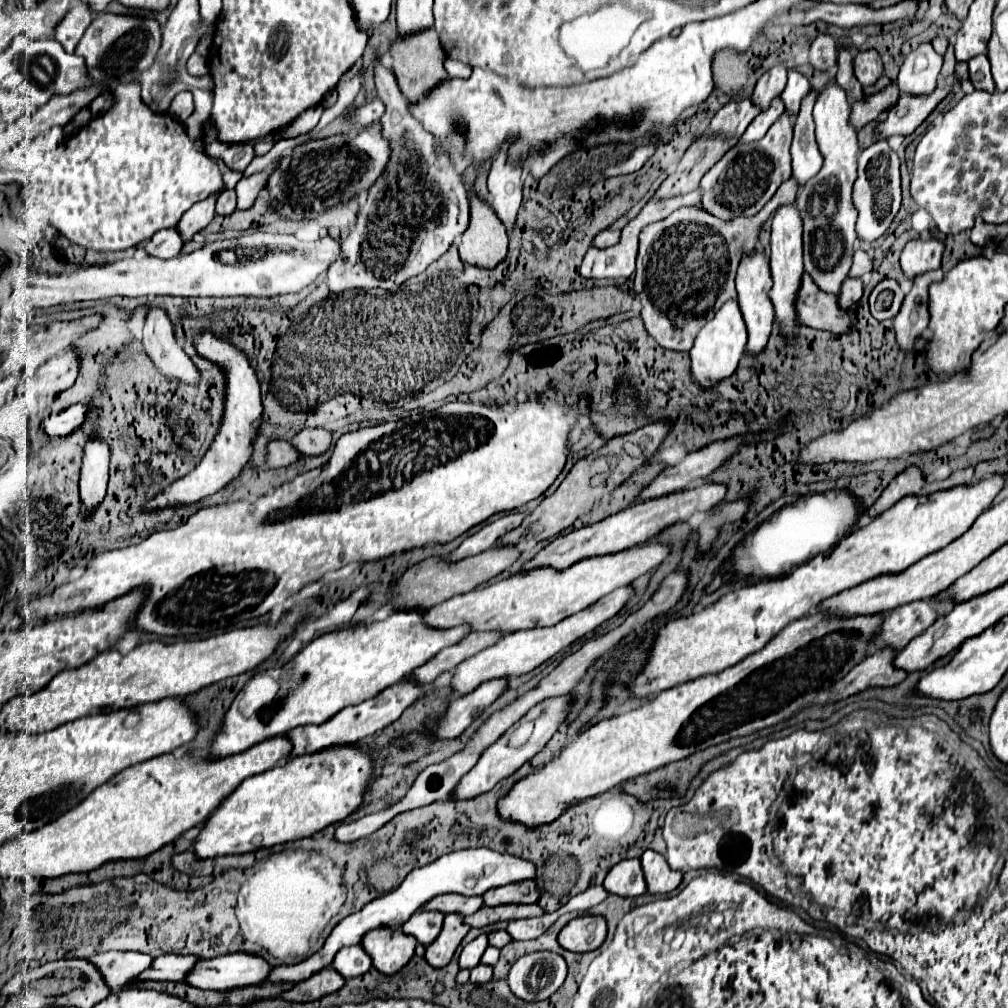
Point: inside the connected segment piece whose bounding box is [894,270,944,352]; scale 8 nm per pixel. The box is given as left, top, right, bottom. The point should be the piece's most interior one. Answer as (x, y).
(913, 318)

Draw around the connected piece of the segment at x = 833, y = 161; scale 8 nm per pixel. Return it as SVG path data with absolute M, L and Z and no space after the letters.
M832 82L820 92L814 104L816 142L824 158L822 170L812 182L800 188L796 198L802 226L804 226L804 270L826 294L838 296L844 278L852 266L854 240L856 240L856 218L858 210L852 202L852 186L856 182L856 156L858 140L856 130L850 124L850 104L844 90Z

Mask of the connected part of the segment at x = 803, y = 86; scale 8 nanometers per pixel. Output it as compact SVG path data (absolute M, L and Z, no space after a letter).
M790 70L788 72L788 84L782 92L782 100L786 104L786 110L792 112L792 116L796 116L796 112L800 110L800 100L808 94L810 90L810 82L808 78L804 78L804 74Z

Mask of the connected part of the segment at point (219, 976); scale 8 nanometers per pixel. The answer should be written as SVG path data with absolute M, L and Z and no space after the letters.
M226 954L210 960L198 960L186 974L184 982L200 990L232 990L264 982L272 966L260 956L252 954Z

